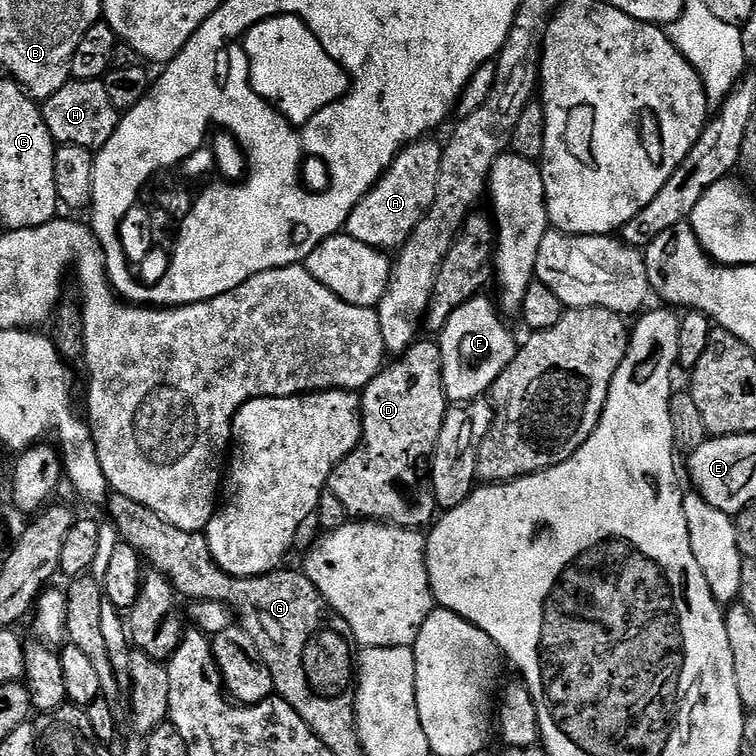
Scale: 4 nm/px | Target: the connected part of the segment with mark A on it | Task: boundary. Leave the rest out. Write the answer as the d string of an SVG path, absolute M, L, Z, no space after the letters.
M421 138L404 145L401 152L392 159L392 165L384 171L379 182L365 194L354 206L348 221L344 223L343 231L353 236L358 242L366 242L366 246L379 248L381 250L399 249L408 240L408 236L419 224L431 208L437 187L438 170L441 169L443 147L441 141L432 140L436 138Z

